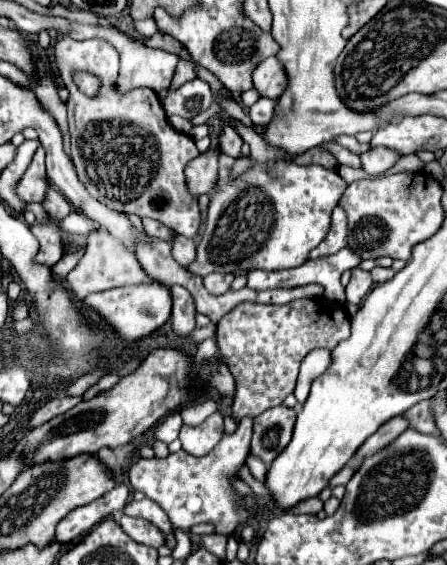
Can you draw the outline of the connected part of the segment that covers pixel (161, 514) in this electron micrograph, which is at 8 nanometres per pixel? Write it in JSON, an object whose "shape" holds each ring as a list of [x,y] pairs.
{"shape":[[[141,499],[141,501],[131,501],[125,507],[125,515],[133,515],[133,517],[143,517],[147,521],[151,521],[153,525],[157,525],[165,537],[167,537],[167,545],[175,547],[175,537],[171,533],[171,521],[167,517],[167,513],[151,499]]]}

